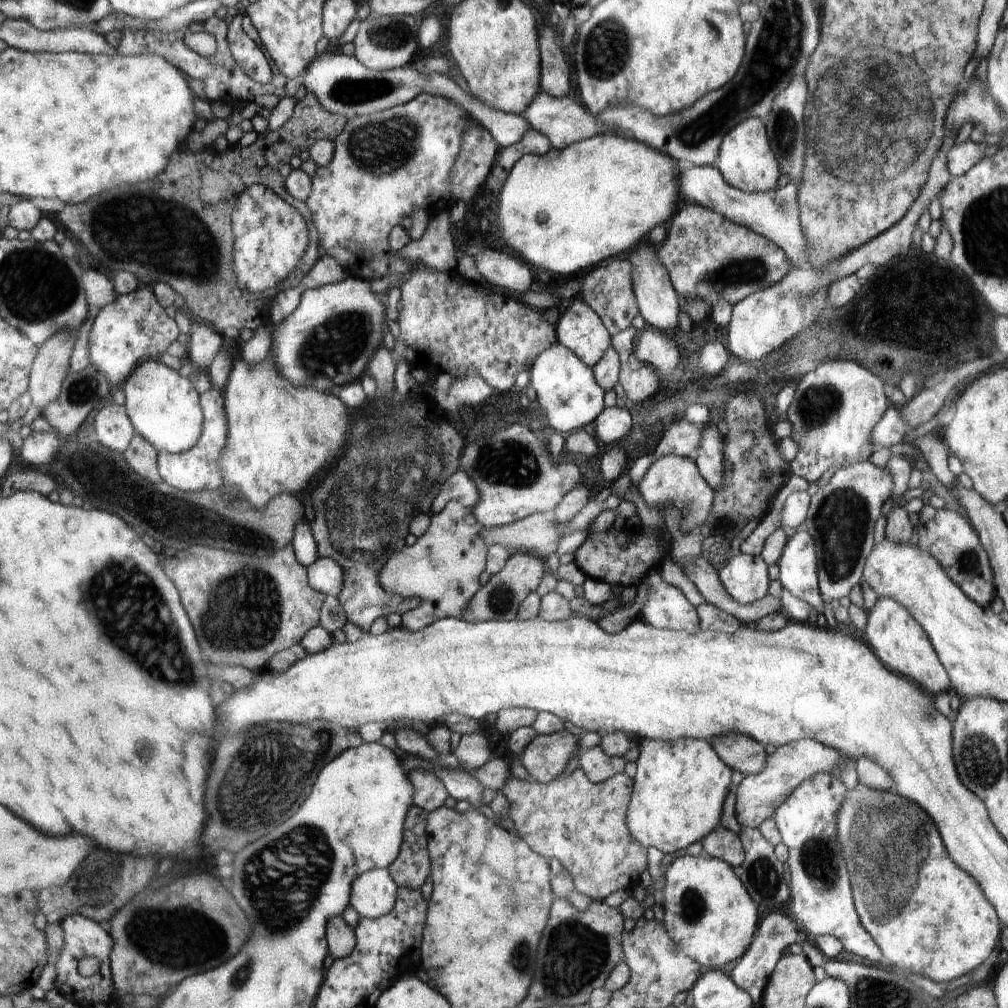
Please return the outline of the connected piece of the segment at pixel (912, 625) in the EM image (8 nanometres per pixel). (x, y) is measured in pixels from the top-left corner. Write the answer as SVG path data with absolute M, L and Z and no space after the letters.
M878 597L867 613L866 638L870 648L890 670L910 680L917 680L928 692L935 695L950 688L949 673L944 670L928 633L911 615L911 612L892 597Z

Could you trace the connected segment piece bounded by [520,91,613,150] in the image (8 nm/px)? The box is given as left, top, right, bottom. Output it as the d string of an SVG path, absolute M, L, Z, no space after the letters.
M538 91L532 103L529 104L521 114L528 122L529 126L537 129L539 133L545 134L552 141L555 149L563 149L572 143L596 136L600 133L612 133L603 125L584 104L578 104L568 95L563 97L553 97L545 92Z

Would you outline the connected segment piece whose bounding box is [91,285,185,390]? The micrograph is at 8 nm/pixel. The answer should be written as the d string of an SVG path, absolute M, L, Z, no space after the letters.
M142 285L136 292L120 295L114 304L100 310L91 334L91 359L117 390L142 363L159 360L174 340L181 339L185 339L182 328L166 312L154 287Z

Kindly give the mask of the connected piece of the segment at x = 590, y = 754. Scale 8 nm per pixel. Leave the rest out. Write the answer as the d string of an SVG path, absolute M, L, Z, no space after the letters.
M586 748L579 756L581 769L594 783L604 783L614 775L624 773L626 760L624 757L613 757L603 751L603 748Z

